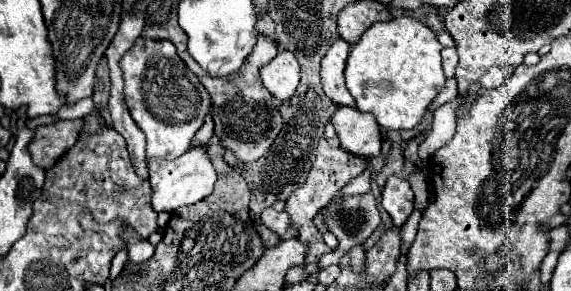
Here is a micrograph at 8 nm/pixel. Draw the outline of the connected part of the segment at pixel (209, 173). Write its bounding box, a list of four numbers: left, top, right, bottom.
[149,145,217,211]

